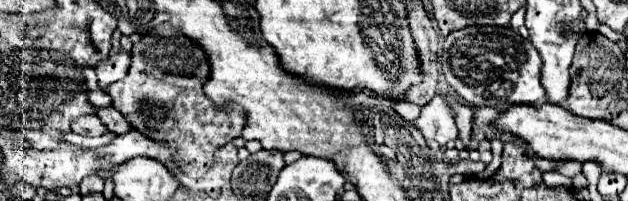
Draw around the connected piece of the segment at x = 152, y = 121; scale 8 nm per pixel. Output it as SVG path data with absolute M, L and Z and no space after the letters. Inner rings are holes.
M114 82L112 86L106 88L106 92L112 98L112 106L116 110L120 110L138 132L142 132L154 140L174 142L176 150L178 150L176 160L180 162L180 168L194 178L200 178L206 174L206 170L212 164L214 150L228 144L232 138L240 136L240 130L246 124L246 116L240 106L220 110L196 88L186 90L184 112L176 110L176 104L166 102L164 98L168 98L168 96L164 96L164 94L156 94L156 98L152 102L150 94L146 94L146 82ZM152 110L166 110L166 112L152 112Z

